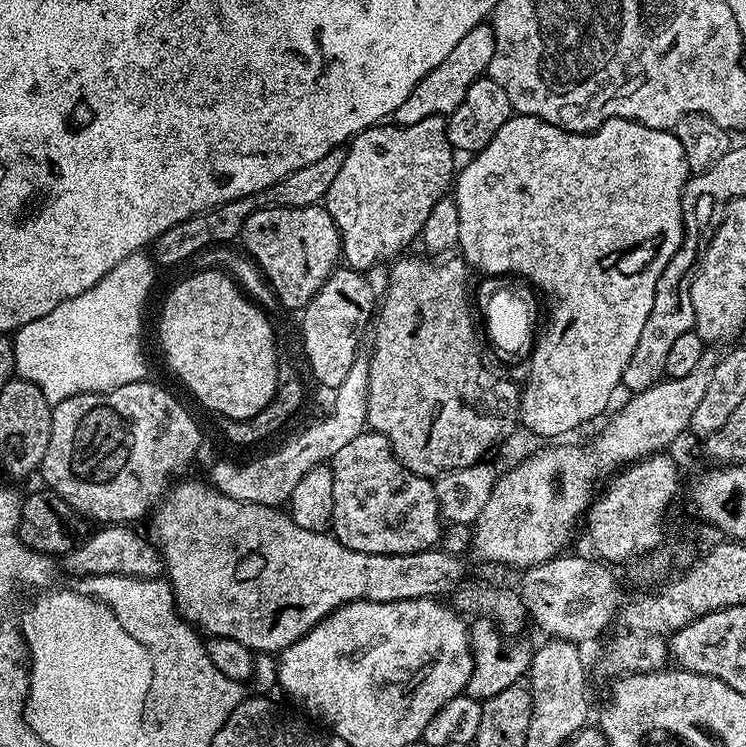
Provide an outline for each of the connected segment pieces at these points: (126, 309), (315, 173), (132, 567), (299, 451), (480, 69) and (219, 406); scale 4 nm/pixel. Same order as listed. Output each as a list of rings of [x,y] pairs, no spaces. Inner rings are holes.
[[[139,251],[126,257],[122,262],[118,262],[118,266],[114,266],[114,270],[110,270],[110,274],[106,274],[97,284],[90,286],[90,290],[86,290],[86,294],[78,294],[74,298],[54,306],[54,310],[50,310],[50,314],[38,318],[34,322],[26,322],[26,326],[16,329],[11,337],[14,346],[14,362],[16,363],[15,375],[26,382],[34,382],[34,386],[38,386],[38,390],[42,390],[42,395],[46,398],[48,404],[55,406],[66,402],[66,398],[74,398],[78,394],[86,394],[87,392],[109,392],[118,386],[138,382],[149,375],[148,364],[144,361],[144,344],[140,341],[140,327],[144,324],[144,303],[147,302],[148,291],[151,290],[152,283],[156,280],[158,268],[151,255],[144,255],[148,254]]]
[[[343,147],[331,148],[318,162],[310,166],[302,166],[302,170],[294,170],[266,190],[231,200],[218,208],[202,212],[199,216],[191,216],[178,226],[170,226],[170,230],[163,232],[154,241],[155,263],[163,266],[163,264],[180,264],[183,260],[188,262],[204,248],[211,248],[212,245],[227,245],[235,241],[244,229],[246,218],[250,218],[250,214],[254,214],[259,208],[301,208],[311,204],[320,204],[324,195],[330,190],[330,185],[334,183],[338,170],[342,170],[344,153]]]
[[[100,526],[89,540],[81,539],[62,560],[65,573],[73,572],[76,578],[89,576],[137,576],[155,580],[162,572],[160,549],[147,535],[139,536],[132,526]]]
[[[357,355],[354,366],[350,366],[350,374],[346,374],[346,382],[334,389],[336,396],[332,400],[332,409],[328,416],[313,422],[309,428],[292,436],[277,452],[269,456],[260,456],[257,460],[248,460],[245,464],[235,464],[232,460],[220,460],[212,468],[210,483],[235,500],[248,500],[251,504],[270,504],[280,506],[294,494],[294,486],[302,482],[302,474],[314,470],[314,466],[328,464],[349,442],[354,442],[358,434],[365,431],[368,423],[368,356]]]
[[[485,22],[474,26],[474,30],[470,30],[470,34],[466,34],[466,38],[458,42],[458,46],[454,46],[450,58],[434,66],[434,70],[424,75],[422,82],[418,82],[414,90],[410,90],[410,98],[406,98],[406,102],[402,102],[402,106],[398,106],[394,113],[395,123],[405,128],[414,126],[414,122],[422,122],[422,118],[448,117],[454,110],[458,110],[462,98],[466,98],[466,90],[470,90],[473,82],[487,73],[490,58],[494,58],[494,30],[491,23]]]
[[[193,271],[172,288],[160,312],[160,344],[176,376],[217,417],[250,419],[258,414],[276,392],[276,335],[264,309],[253,302],[225,271]]]

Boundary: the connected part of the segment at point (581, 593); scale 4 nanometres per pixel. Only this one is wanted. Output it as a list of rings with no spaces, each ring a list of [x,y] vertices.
[[[561,554],[545,564],[535,564],[519,573],[518,595],[524,611],[548,638],[573,640],[587,645],[587,640],[600,636],[617,619],[626,597],[620,593],[620,584],[613,569],[599,559]]]

